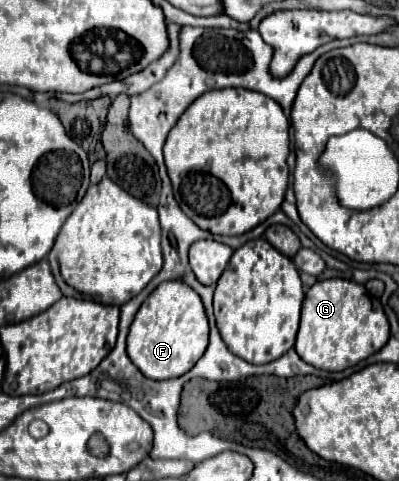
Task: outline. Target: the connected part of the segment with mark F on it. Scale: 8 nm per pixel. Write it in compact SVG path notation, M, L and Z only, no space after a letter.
M183 281L161 283L139 307L127 335L127 355L149 379L173 379L187 373L207 349L209 325L201 297Z

